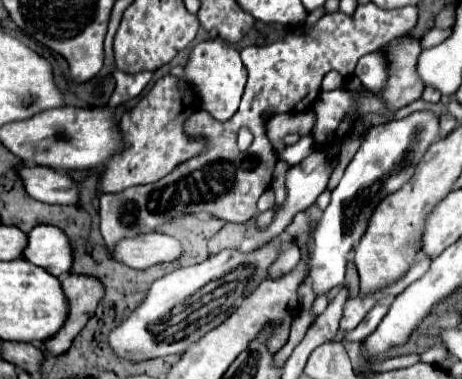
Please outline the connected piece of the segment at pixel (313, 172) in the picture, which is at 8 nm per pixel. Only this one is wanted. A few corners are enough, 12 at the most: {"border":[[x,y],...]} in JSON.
{"border":[[315,150],[287,170],[287,200],[255,248],[279,238],[295,214],[315,204],[331,164]]}

